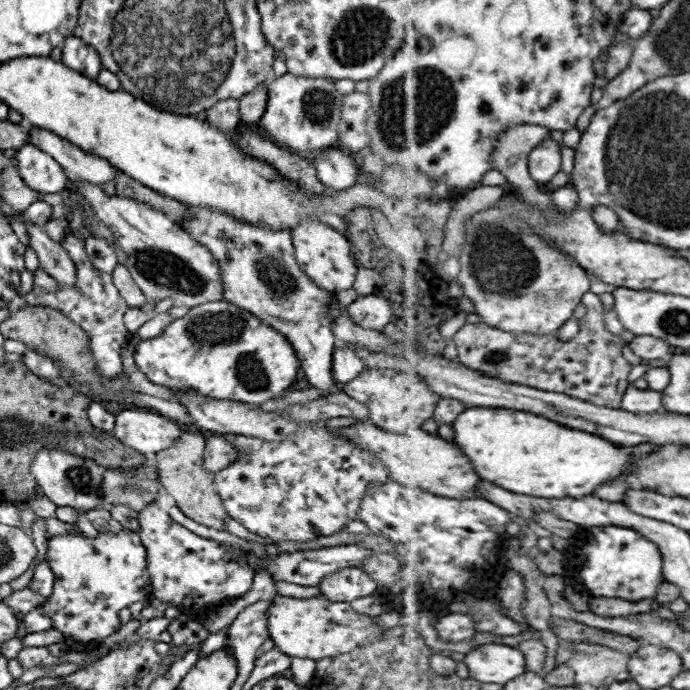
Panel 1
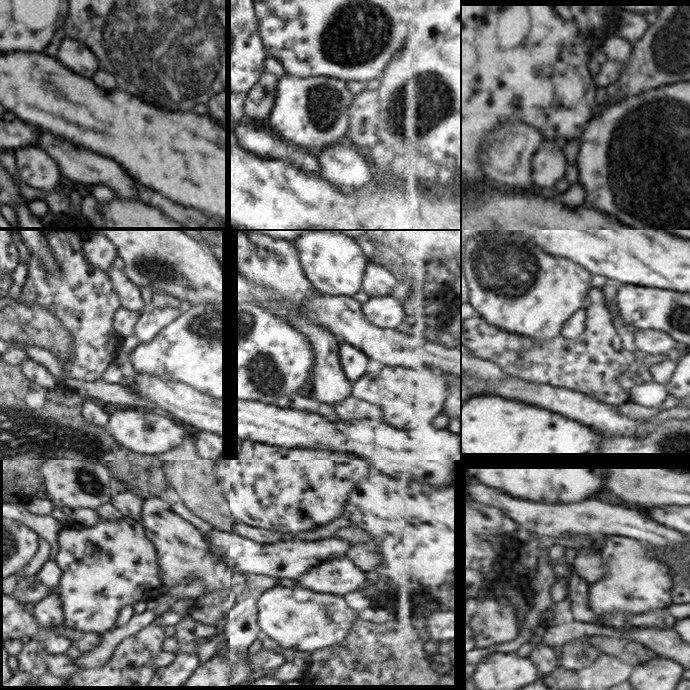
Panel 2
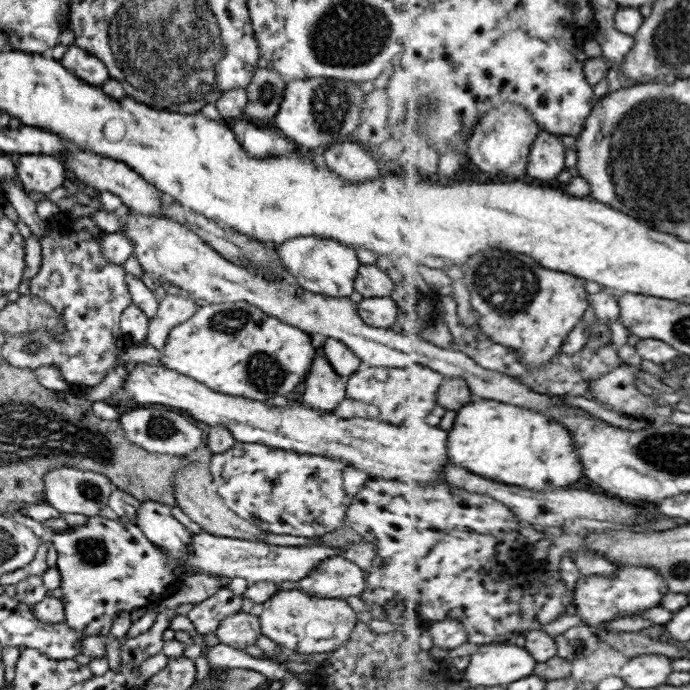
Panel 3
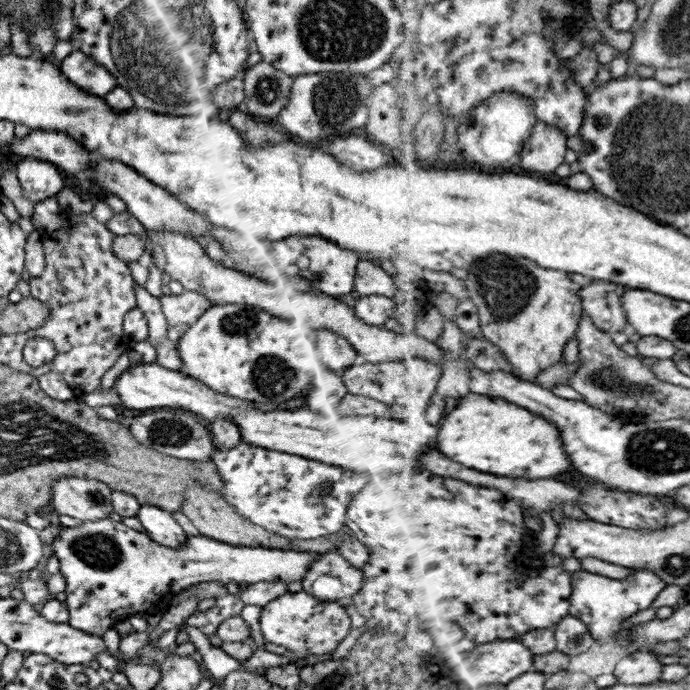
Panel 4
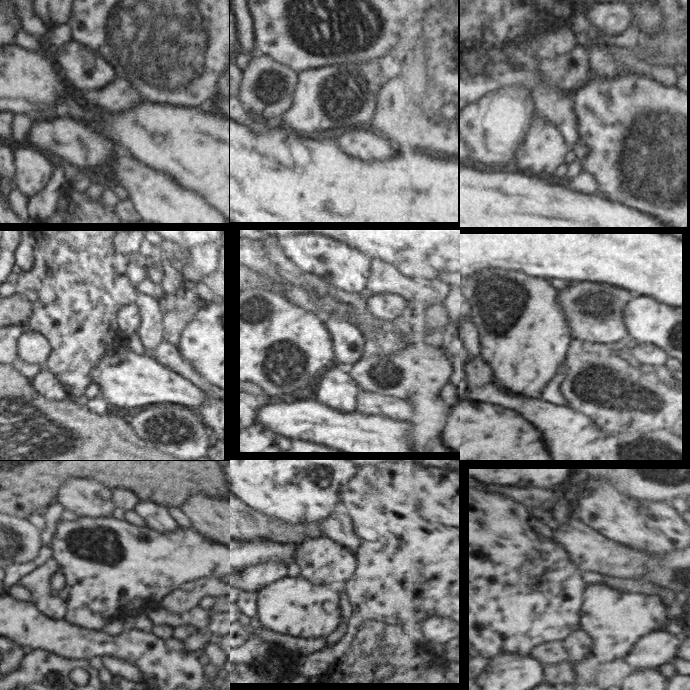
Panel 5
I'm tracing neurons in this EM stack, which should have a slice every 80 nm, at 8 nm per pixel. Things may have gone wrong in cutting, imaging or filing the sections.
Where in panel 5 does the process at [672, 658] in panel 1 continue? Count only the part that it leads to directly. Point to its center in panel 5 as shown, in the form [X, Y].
[644, 685]

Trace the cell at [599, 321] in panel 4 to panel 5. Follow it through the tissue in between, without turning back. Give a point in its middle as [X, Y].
[596, 311]

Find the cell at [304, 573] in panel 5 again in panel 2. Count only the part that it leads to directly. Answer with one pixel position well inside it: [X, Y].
[338, 577]

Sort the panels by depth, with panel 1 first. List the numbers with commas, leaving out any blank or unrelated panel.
1, 2, 3, 4, 5

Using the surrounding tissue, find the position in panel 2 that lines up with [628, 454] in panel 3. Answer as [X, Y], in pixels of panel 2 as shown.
[629, 447]

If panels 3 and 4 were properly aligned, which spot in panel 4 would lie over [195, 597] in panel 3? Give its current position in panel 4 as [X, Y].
[197, 601]

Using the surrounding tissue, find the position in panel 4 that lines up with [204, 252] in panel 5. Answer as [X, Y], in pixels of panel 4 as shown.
[212, 255]

